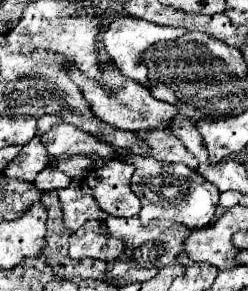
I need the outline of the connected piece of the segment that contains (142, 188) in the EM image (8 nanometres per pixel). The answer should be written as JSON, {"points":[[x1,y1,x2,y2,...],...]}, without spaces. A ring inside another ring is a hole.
{"points":[[134,157,132,165,136,167,132,175,132,191,142,201,142,225,148,225,148,221,152,219,168,219,178,221,188,229,202,229,214,221,220,191,216,189,216,185,208,183,200,173,180,163,168,165,146,157]]}

